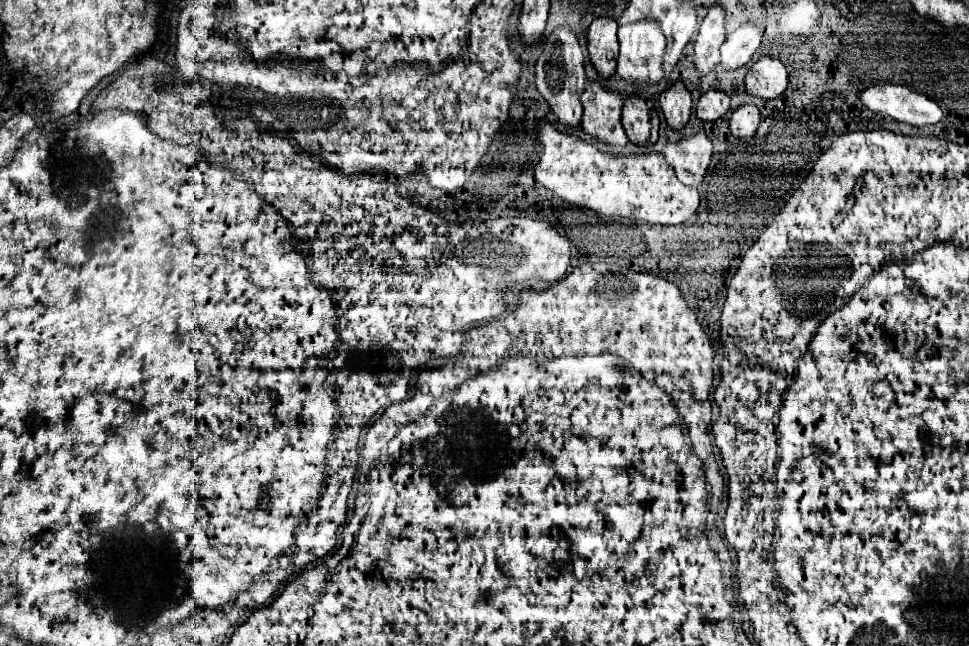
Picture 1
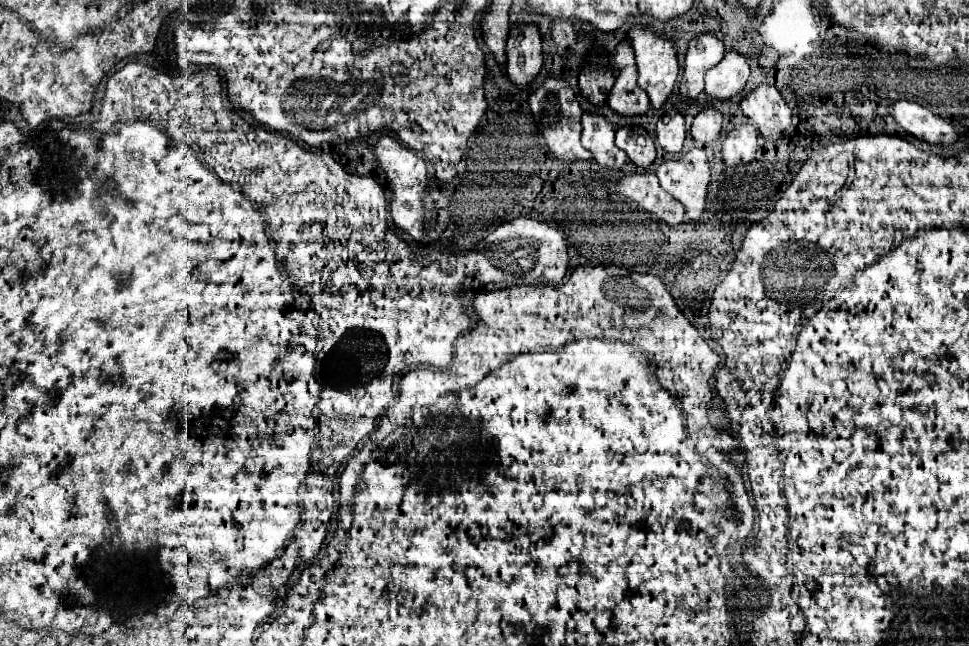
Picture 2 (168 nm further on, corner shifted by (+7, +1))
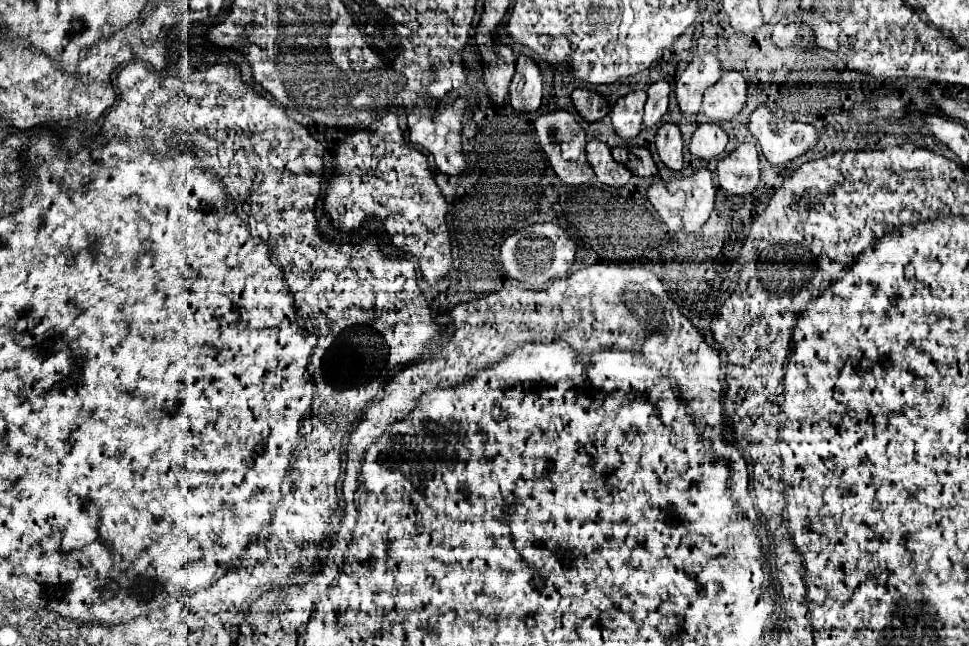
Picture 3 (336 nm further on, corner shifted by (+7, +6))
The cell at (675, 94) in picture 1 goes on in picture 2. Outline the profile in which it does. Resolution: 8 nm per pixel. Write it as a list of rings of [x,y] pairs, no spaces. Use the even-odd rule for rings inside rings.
[[[672,110],[658,118],[656,140],[664,150],[680,152],[684,136],[686,136],[686,128],[684,128],[684,116],[680,112]]]

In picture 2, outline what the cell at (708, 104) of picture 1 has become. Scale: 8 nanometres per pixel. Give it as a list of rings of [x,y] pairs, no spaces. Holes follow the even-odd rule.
[[[704,106],[702,112],[694,116],[690,134],[694,136],[694,140],[706,144],[714,140],[720,134],[720,130],[722,130],[722,114],[712,106]]]

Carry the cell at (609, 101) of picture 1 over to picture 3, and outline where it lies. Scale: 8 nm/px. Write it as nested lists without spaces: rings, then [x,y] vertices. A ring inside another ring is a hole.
[[[590,139],[586,145],[586,155],[588,155],[588,165],[592,167],[600,183],[610,187],[624,187],[630,181],[632,177],[630,171],[612,159],[612,153],[606,147],[606,143]]]

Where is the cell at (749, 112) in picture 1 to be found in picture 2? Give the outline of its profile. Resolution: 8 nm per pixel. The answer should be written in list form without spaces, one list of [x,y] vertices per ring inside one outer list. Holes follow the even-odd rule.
[[[742,124],[730,130],[722,140],[722,158],[730,168],[736,168],[754,158],[756,144],[756,128],[752,124]]]

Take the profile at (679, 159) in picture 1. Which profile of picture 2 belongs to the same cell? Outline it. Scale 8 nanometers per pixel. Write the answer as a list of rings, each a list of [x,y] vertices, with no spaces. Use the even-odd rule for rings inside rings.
[[[692,148],[678,160],[656,164],[660,186],[680,200],[686,208],[686,220],[698,220],[706,206],[706,188],[710,182],[710,166],[702,148]]]

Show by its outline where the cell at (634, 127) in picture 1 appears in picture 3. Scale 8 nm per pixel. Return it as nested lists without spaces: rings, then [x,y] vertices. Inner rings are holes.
[[[616,147],[612,149],[612,157],[616,157],[618,163],[626,165],[628,171],[636,177],[654,177],[658,173],[652,153],[644,147]]]

